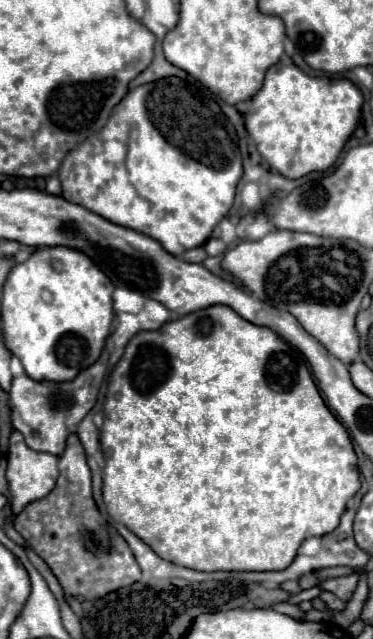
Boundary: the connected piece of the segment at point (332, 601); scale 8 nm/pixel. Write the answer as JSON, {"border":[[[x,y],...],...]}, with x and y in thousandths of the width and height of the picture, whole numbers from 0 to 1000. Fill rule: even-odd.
{"border":[[[861,926],[861,930],[855,930],[855,939],[866,939],[866,942],[877,945],[877,951],[893,955],[893,958],[925,951],[925,942],[914,942],[914,939],[909,939],[903,933],[893,933],[887,926]]]}

